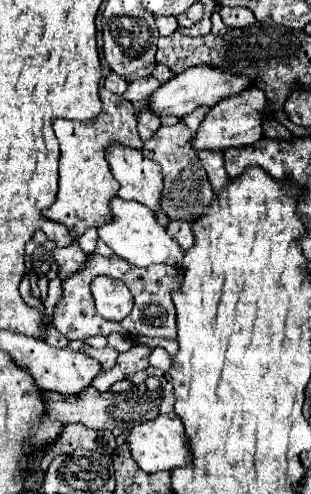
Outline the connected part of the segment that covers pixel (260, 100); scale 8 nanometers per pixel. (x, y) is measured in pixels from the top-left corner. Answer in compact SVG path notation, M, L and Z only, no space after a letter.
M247 88L241 94L235 94L233 98L221 100L217 106L209 110L201 128L195 132L191 146L195 150L227 150L251 146L259 138L263 138L263 120L269 116L273 116L273 110L269 108L265 92L259 88Z

